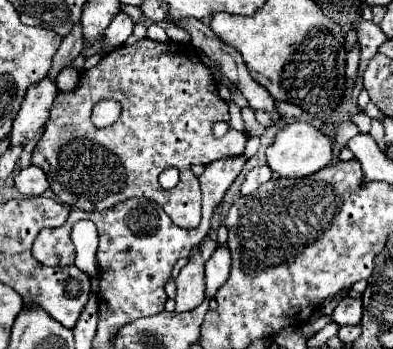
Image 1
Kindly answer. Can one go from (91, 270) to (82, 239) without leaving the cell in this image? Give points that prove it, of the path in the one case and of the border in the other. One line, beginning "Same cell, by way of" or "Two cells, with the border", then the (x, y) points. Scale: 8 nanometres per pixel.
Same cell, by way of (86, 255)

